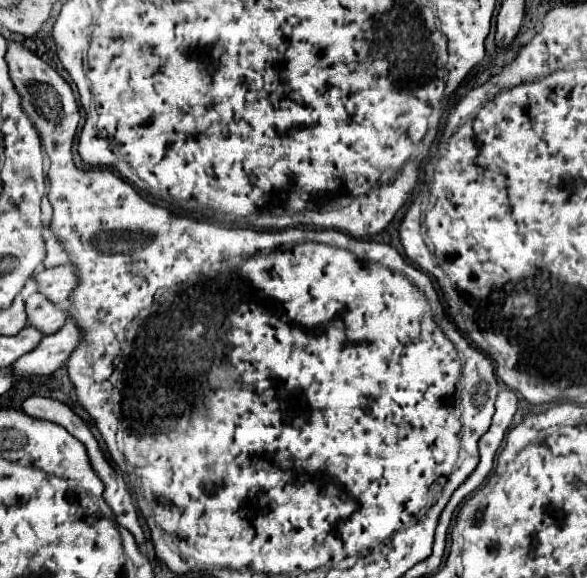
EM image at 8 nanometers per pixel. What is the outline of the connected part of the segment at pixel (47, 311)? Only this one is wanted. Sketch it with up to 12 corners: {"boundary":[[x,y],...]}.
{"boundary":[[33,293],[25,301],[29,325],[57,331],[69,319],[67,309]]}

